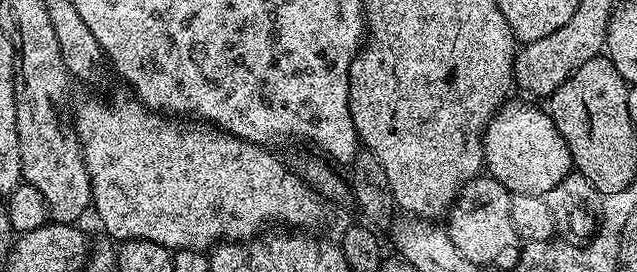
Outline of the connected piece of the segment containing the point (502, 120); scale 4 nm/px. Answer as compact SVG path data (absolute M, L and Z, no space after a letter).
M507 101L494 113L482 135L482 157L491 179L500 181L513 194L528 193L545 197L566 175L571 174L570 150L560 137L549 110L530 103Z

